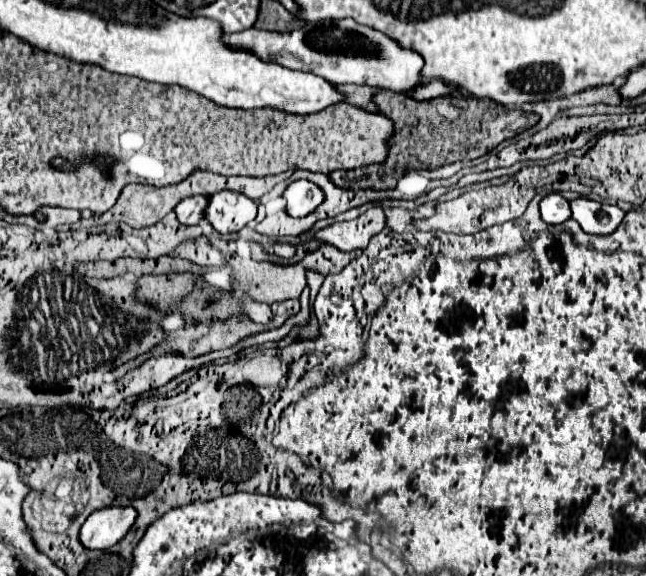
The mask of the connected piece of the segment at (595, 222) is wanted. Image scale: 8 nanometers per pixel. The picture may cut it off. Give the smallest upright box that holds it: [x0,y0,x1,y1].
[570,197,624,233]

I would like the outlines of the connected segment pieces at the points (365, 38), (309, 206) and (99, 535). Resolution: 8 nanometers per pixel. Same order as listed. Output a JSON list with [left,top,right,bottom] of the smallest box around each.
[[224,17,426,95],[284,179,324,217],[80,507,138,549]]

